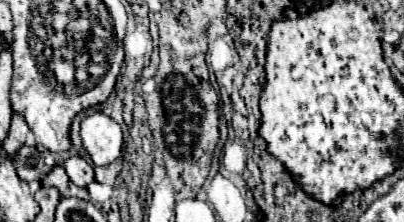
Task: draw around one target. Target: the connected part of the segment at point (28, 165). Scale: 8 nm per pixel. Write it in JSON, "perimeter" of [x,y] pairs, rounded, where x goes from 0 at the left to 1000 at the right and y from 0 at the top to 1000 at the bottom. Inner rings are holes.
{"perimeter":[[[59,653],[40,707],[40,770],[50,806],[74,824],[114,797],[124,779],[124,752],[109,734],[109,707],[89,662]]]}

